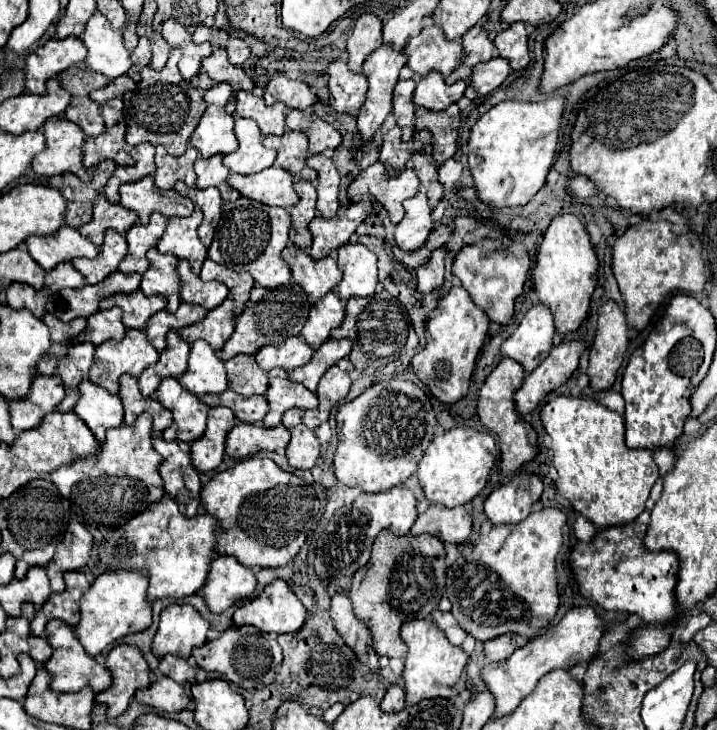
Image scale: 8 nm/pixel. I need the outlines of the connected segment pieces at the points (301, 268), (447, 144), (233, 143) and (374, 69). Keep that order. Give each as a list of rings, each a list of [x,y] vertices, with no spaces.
[[[289,244],[281,252],[281,258],[289,264],[293,280],[305,290],[305,294],[313,302],[321,300],[341,282],[341,270],[337,268],[337,262],[331,256],[313,260],[309,254]]]
[[[453,104],[443,112],[433,114],[431,110],[415,110],[415,130],[429,130],[433,136],[433,160],[435,164],[443,164],[449,160],[455,150],[457,150],[457,128],[461,126],[461,116],[459,116],[459,106]]]
[[[215,84],[205,90],[203,100],[207,104],[201,122],[193,130],[189,144],[199,150],[203,158],[211,158],[213,154],[229,154],[237,150],[237,138],[233,132],[233,116],[225,114],[225,104],[231,96],[229,84]]]
[[[383,44],[379,46],[365,62],[363,62],[363,74],[367,76],[367,82],[369,82],[369,88],[367,88],[367,98],[365,98],[365,104],[361,106],[359,114],[357,114],[357,132],[361,136],[363,142],[371,140],[375,136],[375,132],[383,126],[385,118],[389,116],[391,112],[391,100],[393,100],[393,88],[397,84],[397,78],[399,78],[399,70],[405,66],[405,56],[403,52],[397,52],[393,50],[391,46]]]

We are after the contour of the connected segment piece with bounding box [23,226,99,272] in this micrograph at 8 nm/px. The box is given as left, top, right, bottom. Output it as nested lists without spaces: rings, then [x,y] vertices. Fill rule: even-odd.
[[[61,226],[51,236],[25,238],[23,244],[27,246],[27,252],[31,254],[31,258],[47,272],[53,266],[57,266],[59,262],[67,262],[77,256],[95,258],[97,250],[99,250],[93,242],[89,242],[85,236],[81,236],[79,230],[69,228],[69,226]]]

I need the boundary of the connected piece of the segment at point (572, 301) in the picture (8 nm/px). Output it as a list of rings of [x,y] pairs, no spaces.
[[[561,214],[553,218],[537,250],[537,260],[533,268],[533,288],[539,296],[539,302],[551,310],[557,334],[565,336],[569,332],[575,332],[585,320],[591,294],[597,284],[595,282],[597,268],[599,262],[589,240],[589,234],[585,230],[585,224],[571,214]]]

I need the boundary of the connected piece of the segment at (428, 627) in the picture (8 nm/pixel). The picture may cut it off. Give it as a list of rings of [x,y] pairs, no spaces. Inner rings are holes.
[[[431,620],[405,622],[405,626],[401,626],[401,640],[409,648],[403,670],[403,688],[407,694],[407,704],[415,704],[425,698],[453,698],[463,692],[463,688],[455,686],[465,672],[469,656],[459,646],[453,646]]]

